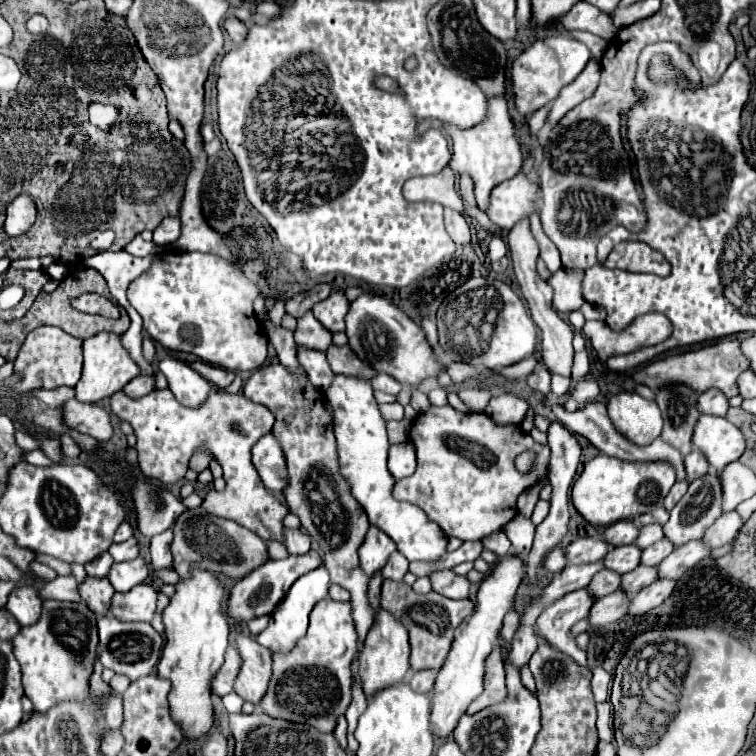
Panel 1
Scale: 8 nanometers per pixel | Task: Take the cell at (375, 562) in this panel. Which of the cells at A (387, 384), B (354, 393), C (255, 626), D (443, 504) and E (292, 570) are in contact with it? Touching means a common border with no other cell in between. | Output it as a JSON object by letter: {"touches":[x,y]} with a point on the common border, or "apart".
{"A":"apart","B":{"touches":[387,535]},"C":"apart","D":"apart","E":"apart"}

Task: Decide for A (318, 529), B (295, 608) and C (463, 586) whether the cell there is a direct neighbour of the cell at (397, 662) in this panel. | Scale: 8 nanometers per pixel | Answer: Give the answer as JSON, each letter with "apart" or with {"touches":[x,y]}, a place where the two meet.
{"A":{"touches":[369,629]},"B":"apart","C":"apart"}

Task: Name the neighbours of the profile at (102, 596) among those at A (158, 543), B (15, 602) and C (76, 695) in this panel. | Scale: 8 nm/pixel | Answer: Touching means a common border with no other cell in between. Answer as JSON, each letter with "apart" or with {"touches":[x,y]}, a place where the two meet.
{"A":"apart","B":"apart","C":{"touches":[89,608]}}

